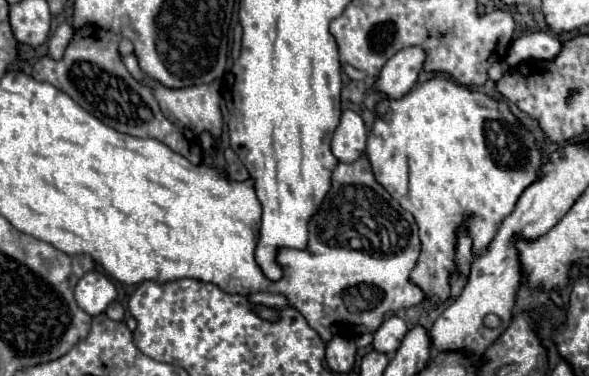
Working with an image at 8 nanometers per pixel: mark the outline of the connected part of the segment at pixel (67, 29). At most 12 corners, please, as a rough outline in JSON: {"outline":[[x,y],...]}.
{"outline":[[60,23],[48,39],[48,55],[62,59],[74,29],[70,23]]}

